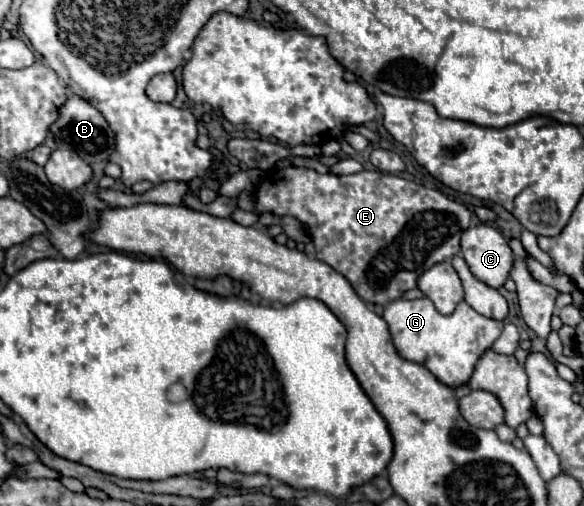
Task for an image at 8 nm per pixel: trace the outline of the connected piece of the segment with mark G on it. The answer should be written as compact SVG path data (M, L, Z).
M428 297L414 301L396 299L384 309L384 319L390 327L390 335L398 353L408 361L424 365L442 383L454 389L468 383L476 361L484 351L492 347L504 329L504 321L488 319L476 313L466 301L460 301L452 315L442 315L436 311Z

